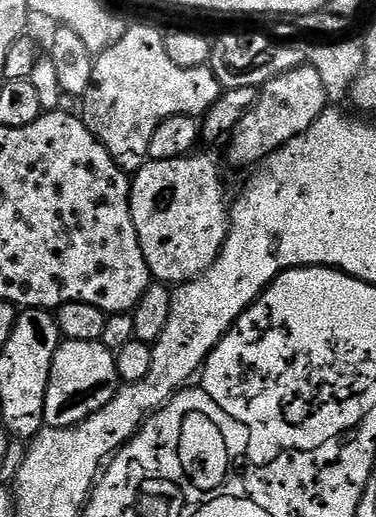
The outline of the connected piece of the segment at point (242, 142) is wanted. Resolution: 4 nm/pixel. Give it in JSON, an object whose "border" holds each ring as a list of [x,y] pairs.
{"border":[[[310,64],[281,72],[281,76],[258,87],[258,91],[259,99],[245,116],[241,116],[241,122],[229,135],[231,162],[235,166],[251,166],[254,162],[270,159],[286,142],[305,133],[329,106],[321,75]]]}

